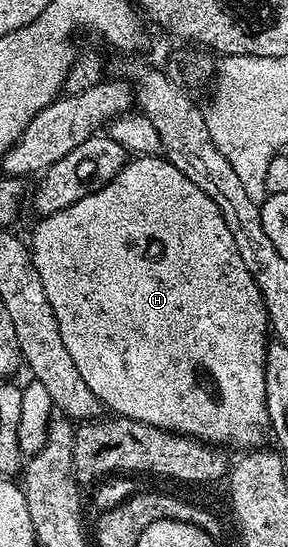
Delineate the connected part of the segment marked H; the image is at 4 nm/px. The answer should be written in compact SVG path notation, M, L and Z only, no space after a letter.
M138 156L127 161L126 167L107 186L84 196L80 200L76 200L76 204L72 204L67 210L45 215L39 222L42 223L35 228L34 242L32 241L32 255L36 271L39 272L40 278L43 280L44 293L48 296L48 301L52 304L52 309L56 314L61 339L64 340L64 345L68 348L73 363L76 364L77 371L80 372L85 384L95 393L107 411L124 418L131 418L137 422L143 422L149 426L155 426L161 430L168 430L188 438L196 438L203 444L226 444L222 442L231 442L234 446L246 446L242 448L258 448L265 443L262 441L265 440L266 434L268 438L268 427L270 426L269 416L266 414L264 392L265 354L268 345L266 305L262 299L262 293L258 291L256 280L252 280L252 272L248 272L248 268L244 268L244 260L240 260L240 252L236 252L236 240L232 240L232 232L228 232L228 224L224 224L220 208L216 208L212 196L200 192L200 188L196 188L196 184L192 184L192 180L188 180L188 176L184 176L184 172L180 172L180 168L176 168L171 162L166 161L165 157Z

